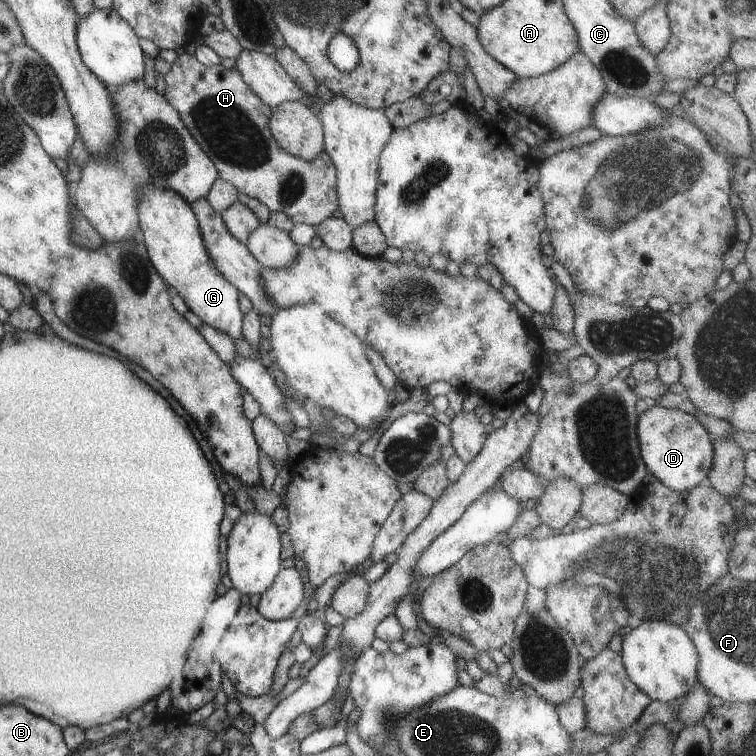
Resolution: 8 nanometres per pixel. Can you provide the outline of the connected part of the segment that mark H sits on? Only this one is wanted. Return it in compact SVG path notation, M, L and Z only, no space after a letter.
M190 50L182 53L171 64L170 72L165 74L165 81L166 100L178 111L182 122L190 130L200 148L214 161L220 179L233 184L240 193L263 202L271 212L285 212L295 225L304 223L315 228L338 210L337 170L331 156L322 151L317 158L308 161L286 152L276 142L270 130L269 118L273 108L266 106L260 100L260 96L254 94L236 66L231 69L221 64L204 66L196 60Z

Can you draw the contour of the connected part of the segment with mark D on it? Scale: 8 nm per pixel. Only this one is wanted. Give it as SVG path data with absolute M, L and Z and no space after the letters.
M656 404L639 414L637 431L645 466L664 486L678 492L689 491L709 476L715 439L693 414Z

